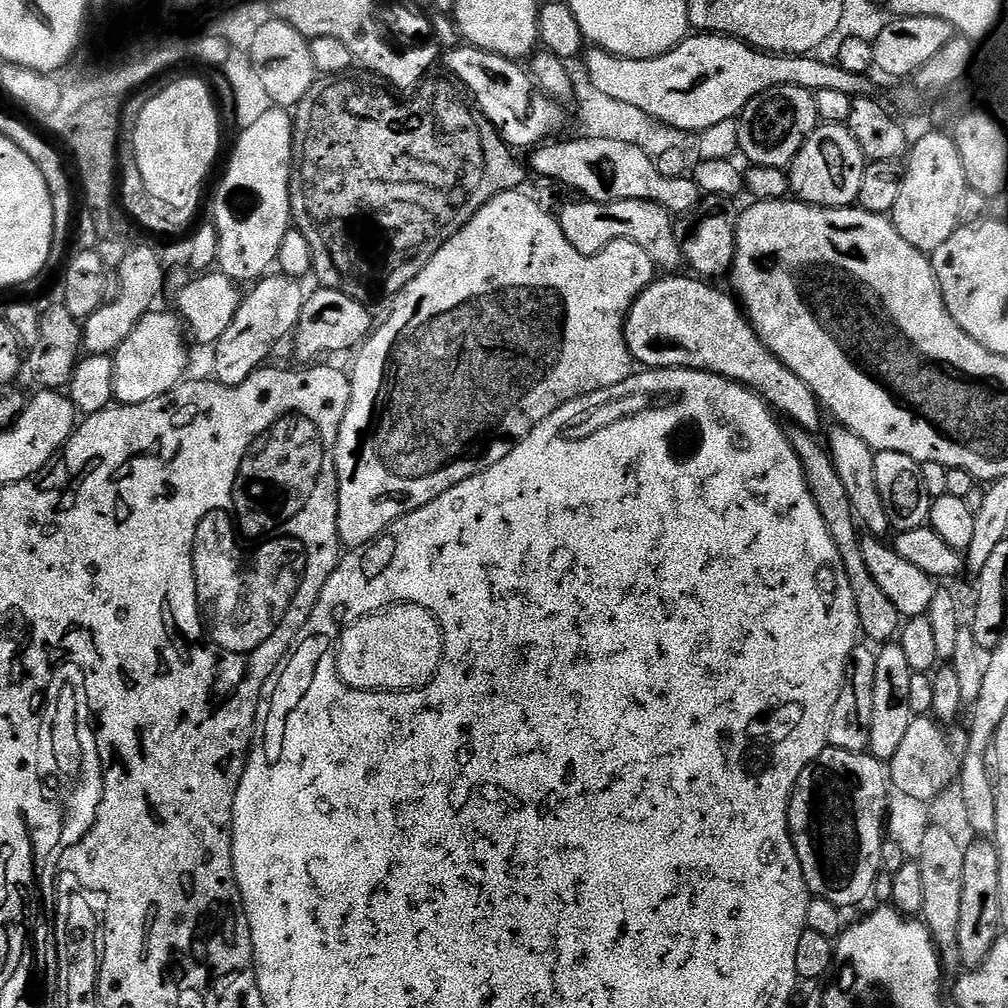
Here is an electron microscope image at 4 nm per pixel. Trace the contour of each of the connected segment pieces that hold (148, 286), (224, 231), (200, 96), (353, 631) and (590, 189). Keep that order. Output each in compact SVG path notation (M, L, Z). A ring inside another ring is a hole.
M129 247L124 253L124 261L118 269L120 275L120 289L115 300L103 304L97 312L90 314L83 321L84 334L83 351L90 356L106 356L115 353L117 348L126 342L130 330L146 313L157 307L156 299L164 288L164 264L160 256L152 248Z
M273 106L270 110L266 110L266 114L262 114L262 118L258 118L258 122L254 122L254 126L243 129L236 140L236 149L232 152L232 157L228 160L228 169L224 172L224 177L220 180L220 185L216 188L216 197L212 200L212 216L211 223L215 224L218 230L218 254L216 255L216 264L219 271L227 274L231 280L237 282L255 282L267 275L270 269L278 261L278 250L282 250L282 238L286 238L288 229L293 227L292 207L290 206L290 178L292 177L292 122L293 117L289 115L283 108Z
M176 80L169 88L157 91L138 114L130 144L146 190L173 212L194 211L204 192L204 179L211 174L220 152L220 116L211 90L200 80Z
M384 600L384 604L376 604L376 608L368 608L368 612L360 612L352 616L352 620L344 620L344 624L336 626L336 636L330 645L332 672L336 672L336 684L344 688L344 692L356 692L356 696L420 696L420 692L428 692L436 680L440 680L440 672L444 672L444 664L448 664L448 628L444 628L444 620L440 620L440 612L436 608L428 608L421 600Z
M590 137L559 140L545 142L531 149L531 171L556 184L565 184L566 187L581 192L585 201L609 204L623 200L645 200L665 208L670 214L687 214L702 199L699 186L691 178L687 175L665 178L658 174L655 159L630 142ZM556 142L557 144L552 144Z

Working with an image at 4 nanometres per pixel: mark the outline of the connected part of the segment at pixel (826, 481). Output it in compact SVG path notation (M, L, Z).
M789 427L787 434L798 458L804 464L804 477L818 506L818 512L822 514L822 522L826 522L826 530L830 530L830 538L834 538L838 554L842 554L842 566L846 566L846 578L850 578L850 590L854 590L854 606L858 610L861 633L877 640L877 645L880 646L895 641L902 627L900 611L898 606L894 606L894 602L890 602L890 598L886 598L886 593L880 589L878 582L874 582L870 569L866 566L866 558L862 558L862 528L850 506L850 494L846 494L842 478L838 478L831 452L821 441L820 444L816 441L817 437L813 433L804 428Z

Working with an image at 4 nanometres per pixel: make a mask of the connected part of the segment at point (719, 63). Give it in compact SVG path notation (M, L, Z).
M692 34L682 41L677 48L666 54L646 58L645 60L628 60L624 56L610 54L604 48L589 47L583 53L584 68L588 71L587 83L599 93L614 98L615 101L629 103L638 107L652 120L659 124L677 128L690 133L702 133L710 130L710 126L718 126L718 122L736 120L740 111L758 94L778 86L798 86L815 94L818 90L839 90L850 97L867 96L873 90L869 77L865 74L850 74L850 70L842 70L839 64L824 60L815 60L815 55L782 56L771 52L762 52L759 48L735 40L733 36L719 34Z

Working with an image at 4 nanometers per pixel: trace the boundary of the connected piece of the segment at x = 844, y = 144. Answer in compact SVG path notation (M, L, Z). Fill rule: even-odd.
M821 123L791 162L788 172L791 195L805 204L814 204L817 208L851 208L859 201L865 167L864 151L862 146L858 146L858 138L854 138L851 130L843 124Z

